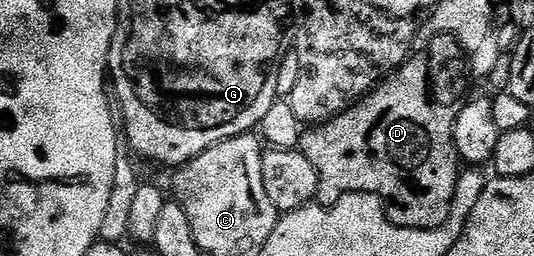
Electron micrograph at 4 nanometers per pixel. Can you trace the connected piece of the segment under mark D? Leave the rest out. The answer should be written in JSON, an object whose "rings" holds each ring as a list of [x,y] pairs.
{"rings":[[[414,54],[377,88],[325,125],[326,140],[330,143],[326,152],[330,156],[346,155],[342,160],[347,172],[345,187],[381,196],[386,203],[386,215],[393,224],[401,228],[439,228],[448,222],[460,179],[460,157],[450,124],[454,116],[430,108],[426,96],[426,59]]]}

